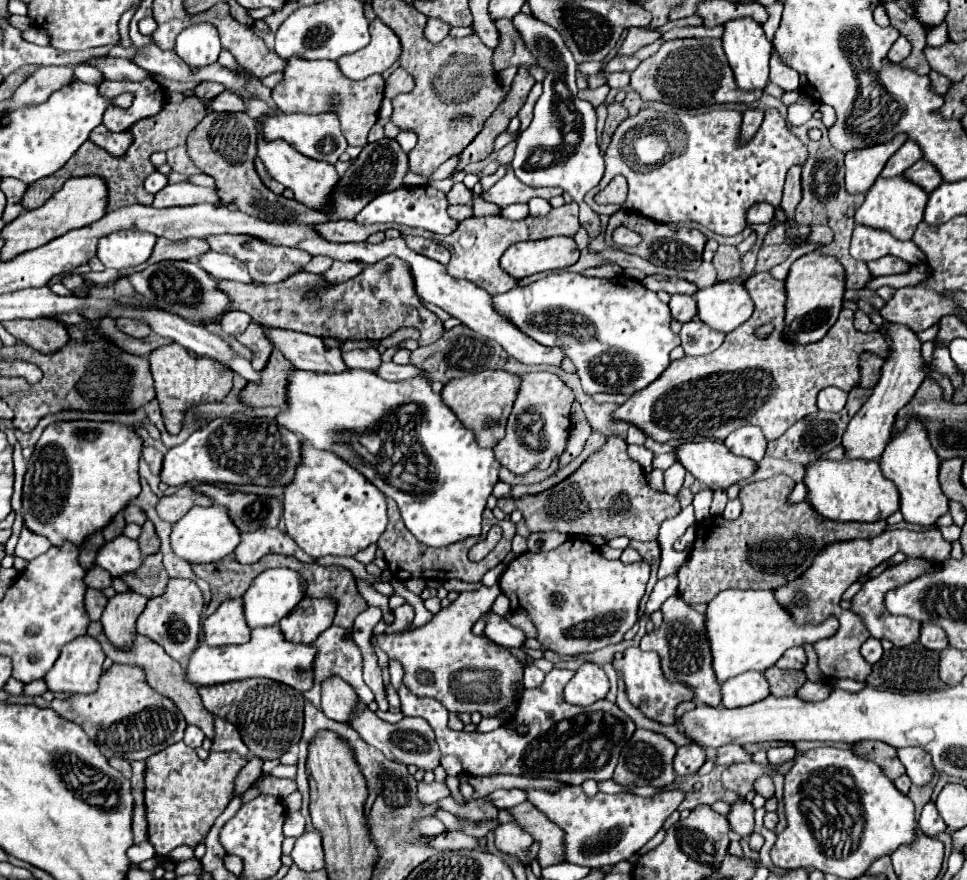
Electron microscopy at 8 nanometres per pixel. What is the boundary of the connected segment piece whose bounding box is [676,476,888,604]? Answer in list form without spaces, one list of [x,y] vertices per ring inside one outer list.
[[[772,476],[768,480],[760,480],[760,482],[750,482],[746,484],[742,490],[740,490],[740,502],[742,502],[742,514],[738,520],[734,522],[726,522],[721,515],[713,516],[710,515],[706,520],[697,523],[696,527],[696,540],[694,546],[692,546],[692,552],[690,552],[690,558],[688,562],[677,571],[676,576],[678,577],[678,596],[686,602],[686,604],[696,604],[696,602],[702,602],[702,604],[708,604],[720,590],[728,590],[728,588],[738,588],[738,590],[776,590],[780,586],[784,586],[788,580],[794,580],[796,576],[800,576],[810,564],[812,564],[812,558],[824,548],[828,546],[830,542],[842,542],[842,540],[854,540],[854,538],[874,538],[874,536],[880,536],[888,524],[886,520],[878,520],[878,522],[870,522],[870,524],[864,524],[864,522],[836,522],[836,520],[828,520],[824,516],[820,516],[818,512],[814,512],[814,506],[808,502],[808,500],[802,500],[802,502],[788,502],[788,496],[790,492],[794,490],[794,480],[788,478],[788,476]]]

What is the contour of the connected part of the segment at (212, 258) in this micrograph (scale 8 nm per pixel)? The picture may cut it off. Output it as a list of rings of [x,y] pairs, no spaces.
[[[208,250],[202,256],[198,256],[198,264],[200,264],[200,268],[204,268],[210,276],[216,276],[218,280],[252,282],[248,276],[248,268],[240,260],[236,260],[228,254]]]

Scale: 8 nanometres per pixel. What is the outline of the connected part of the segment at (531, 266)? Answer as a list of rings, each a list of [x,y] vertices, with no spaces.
[[[556,236],[536,242],[518,242],[510,246],[500,258],[500,268],[512,278],[520,280],[538,272],[568,268],[576,264],[578,256],[580,252],[574,238]]]

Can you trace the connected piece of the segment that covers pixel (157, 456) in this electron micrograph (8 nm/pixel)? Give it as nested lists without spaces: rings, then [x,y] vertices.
[[[146,446],[144,450],[142,450],[142,456],[144,456],[144,460],[146,460],[146,464],[150,466],[150,470],[152,470],[152,474],[156,474],[156,476],[160,476],[160,470],[162,470],[162,452],[158,452],[156,448],[150,448],[150,446]]]

